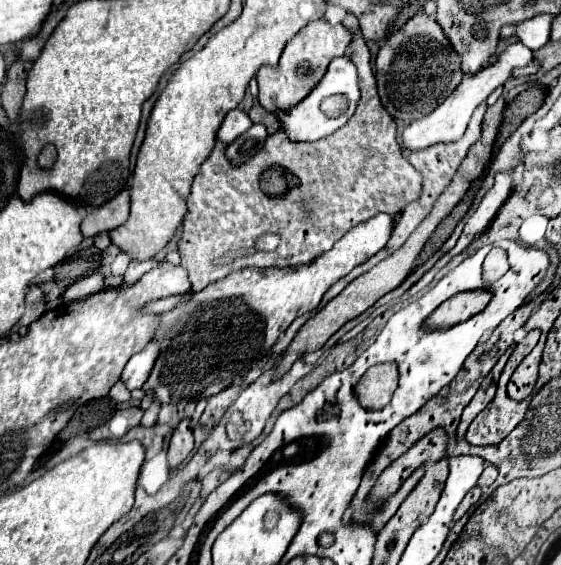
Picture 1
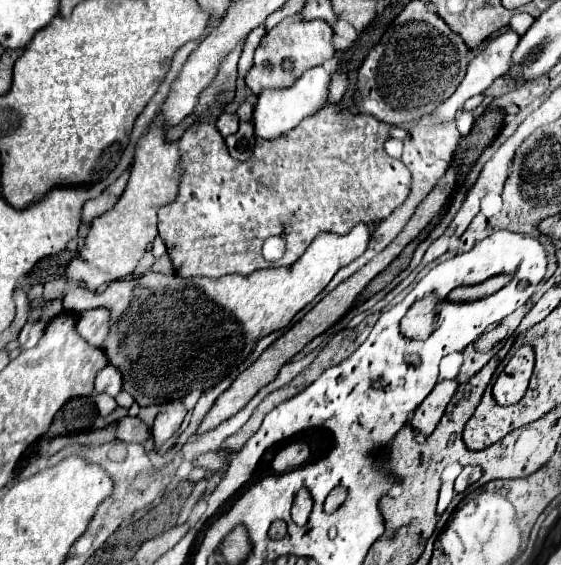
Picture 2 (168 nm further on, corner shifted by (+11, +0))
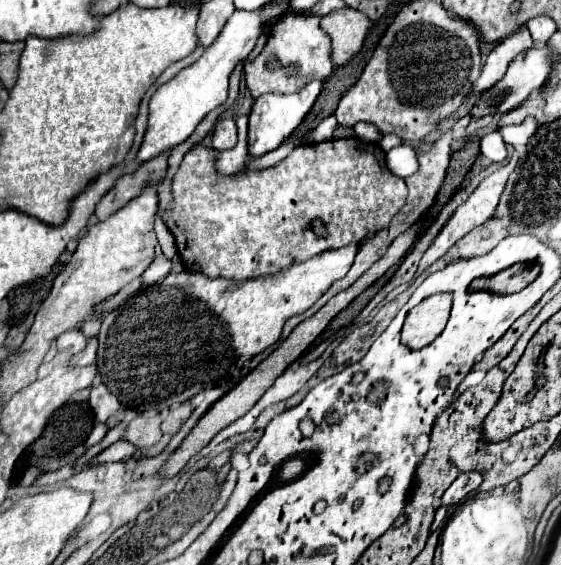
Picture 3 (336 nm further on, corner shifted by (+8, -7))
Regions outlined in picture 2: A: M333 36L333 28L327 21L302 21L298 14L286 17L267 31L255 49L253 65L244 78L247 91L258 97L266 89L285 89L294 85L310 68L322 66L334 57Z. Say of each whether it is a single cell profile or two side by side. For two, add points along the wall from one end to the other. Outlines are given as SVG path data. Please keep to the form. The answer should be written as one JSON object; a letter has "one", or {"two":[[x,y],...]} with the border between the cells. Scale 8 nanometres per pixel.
{"A":"one"}

